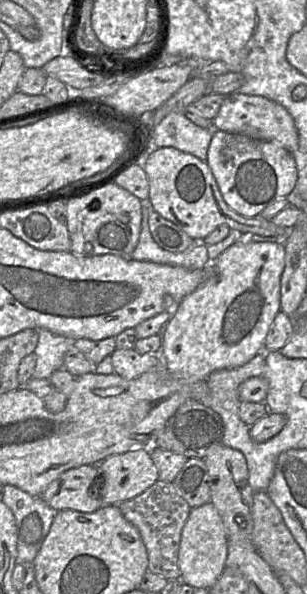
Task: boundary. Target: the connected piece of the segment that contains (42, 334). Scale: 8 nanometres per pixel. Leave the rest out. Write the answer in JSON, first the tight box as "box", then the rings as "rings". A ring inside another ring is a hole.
{"box":[32,329,71,379],"rings":[[[37,329],[39,338],[35,348],[36,366],[32,377],[49,379],[52,373],[63,368],[65,353],[71,342],[64,336],[52,333],[47,329]]]}

